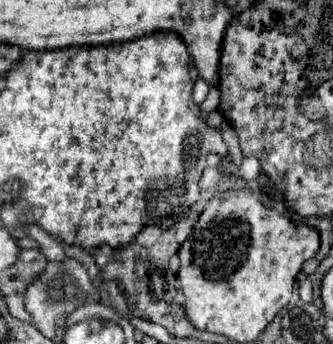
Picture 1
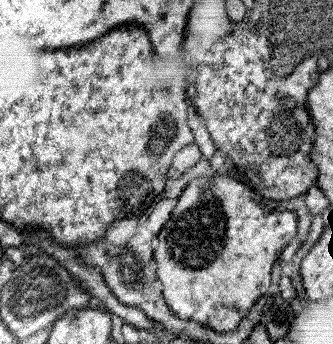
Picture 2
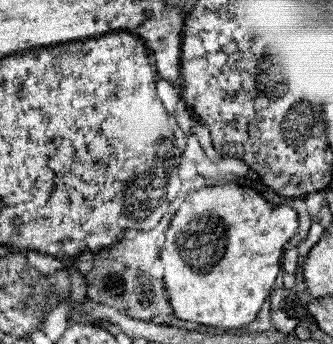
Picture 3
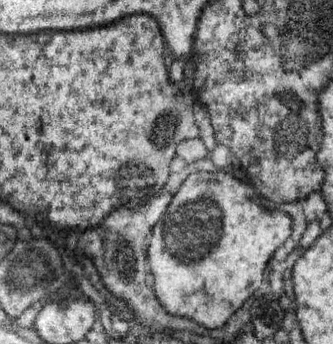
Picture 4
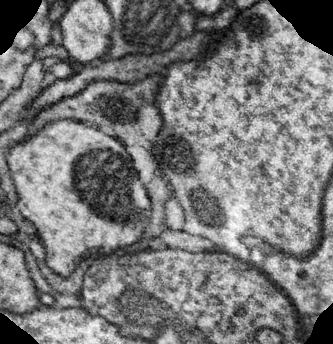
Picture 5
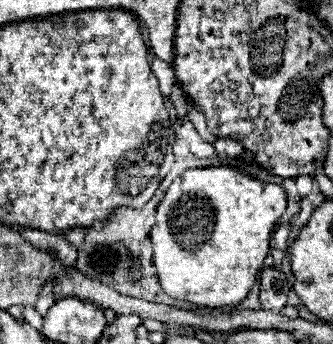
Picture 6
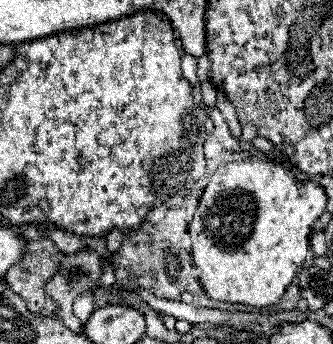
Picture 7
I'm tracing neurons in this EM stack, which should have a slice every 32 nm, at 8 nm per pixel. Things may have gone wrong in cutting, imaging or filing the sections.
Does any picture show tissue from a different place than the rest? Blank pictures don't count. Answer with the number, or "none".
none

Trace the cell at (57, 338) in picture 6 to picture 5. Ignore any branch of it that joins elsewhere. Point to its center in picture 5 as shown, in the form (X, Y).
(85, 25)

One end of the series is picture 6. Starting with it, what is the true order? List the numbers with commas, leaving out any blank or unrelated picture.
6, 3, 7, 1, 4, 2, 5

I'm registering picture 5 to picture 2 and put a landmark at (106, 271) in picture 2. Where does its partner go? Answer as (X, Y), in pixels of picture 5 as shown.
(123, 85)

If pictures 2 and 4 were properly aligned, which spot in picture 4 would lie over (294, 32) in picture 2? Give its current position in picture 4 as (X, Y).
(307, 34)

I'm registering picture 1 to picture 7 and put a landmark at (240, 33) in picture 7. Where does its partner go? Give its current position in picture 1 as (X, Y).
(253, 67)

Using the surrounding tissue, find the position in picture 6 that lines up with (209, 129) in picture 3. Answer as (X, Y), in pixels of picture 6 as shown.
(203, 106)

